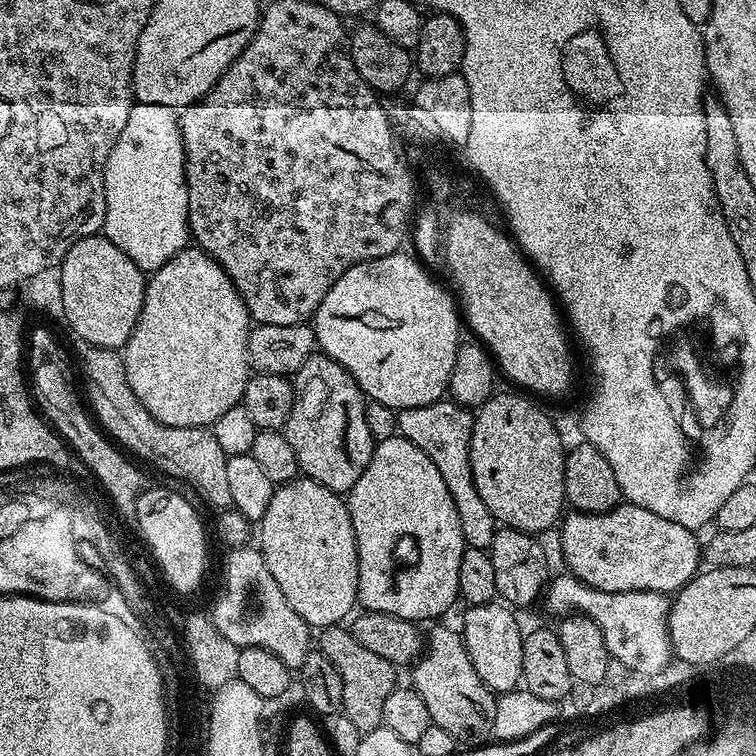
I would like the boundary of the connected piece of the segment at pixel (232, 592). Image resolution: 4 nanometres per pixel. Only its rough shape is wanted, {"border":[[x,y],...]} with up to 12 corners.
{"border":[[259,547],[227,554],[216,619],[303,668],[314,640]]}

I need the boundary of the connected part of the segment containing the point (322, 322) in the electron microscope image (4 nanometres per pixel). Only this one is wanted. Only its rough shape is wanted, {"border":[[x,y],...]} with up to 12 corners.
{"border":[[416,259],[350,266],[319,351],[394,410],[445,399],[462,316]]}

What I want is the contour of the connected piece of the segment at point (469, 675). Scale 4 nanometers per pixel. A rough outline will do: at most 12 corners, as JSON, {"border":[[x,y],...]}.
{"border":[[437,623],[411,665],[433,724],[464,746],[492,736],[496,696],[459,631]]}

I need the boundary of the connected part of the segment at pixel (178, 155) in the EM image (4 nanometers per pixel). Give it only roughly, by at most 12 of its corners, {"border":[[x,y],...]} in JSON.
{"border":[[133,103],[102,235],[145,274],[189,247],[177,109]]}

